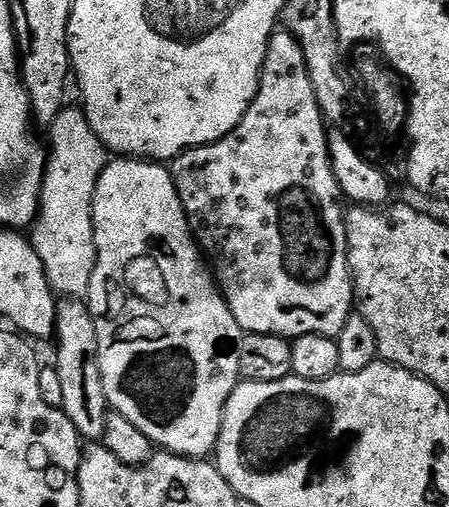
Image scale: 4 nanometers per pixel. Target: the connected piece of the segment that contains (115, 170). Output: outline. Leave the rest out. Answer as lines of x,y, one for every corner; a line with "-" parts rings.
117,156
106,161
105,170
99,176
99,184
95,188
93,197
93,227
95,228
97,263
95,272
91,276
87,305
95,320
95,336
99,344
97,353
99,372
103,380
103,392
107,396
110,407
116,413
127,416
127,420
131,420
131,424
135,424
135,428
139,428
139,432
143,432
143,436
147,436
154,447
171,454
181,454
184,458
208,459
217,449
217,437
221,431
221,421
227,400
241,378
239,348
243,331
235,320
235,316
230,312
216,277
203,257
203,251
197,239
193,237
189,218
185,215
185,209
179,200
179,192
175,188
172,169
160,162
124,156

